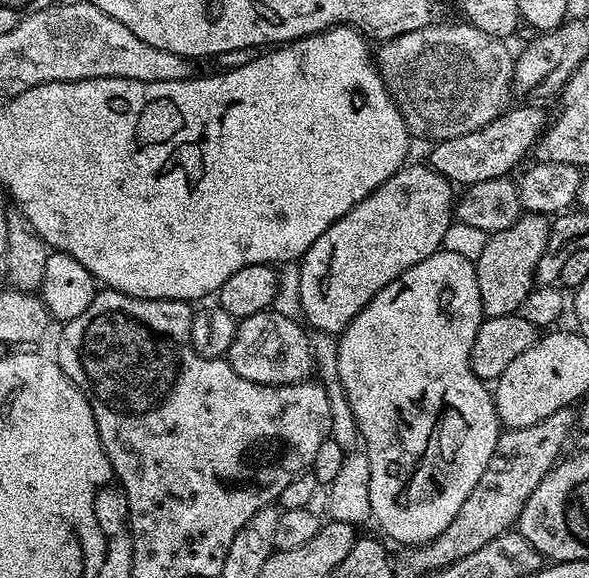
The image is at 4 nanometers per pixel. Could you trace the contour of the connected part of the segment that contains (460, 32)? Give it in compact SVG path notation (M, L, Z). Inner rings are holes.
M435 24L428 28L416 28L416 32L404 32L404 36L383 42L376 50L378 75L398 105L411 135L418 137L419 134L422 138L430 138L431 143L476 132L476 128L484 128L484 124L505 114L511 105L510 94L512 95L514 85L515 55L510 54L503 39L488 36L488 32L480 32L480 28L469 24L442 25Z

